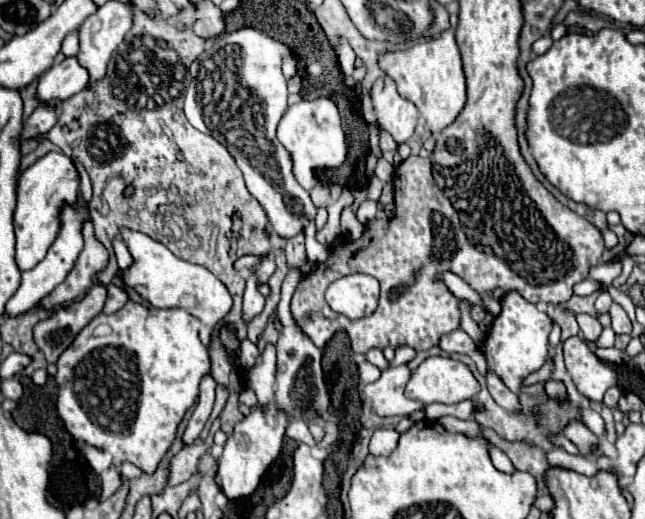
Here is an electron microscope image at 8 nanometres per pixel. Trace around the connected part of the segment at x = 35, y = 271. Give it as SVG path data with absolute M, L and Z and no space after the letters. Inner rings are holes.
M81 194L77 196L77 202L75 204L63 204L61 206L61 230L55 238L55 242L51 244L47 256L31 270L23 272L21 276L21 286L17 288L17 292L11 296L11 300L7 302L5 306L5 312L11 316L11 318L17 318L21 314L25 314L27 310L35 308L49 292L53 292L53 288L57 284L61 284L65 280L65 276L73 270L73 264L77 262L77 256L81 254L81 248L83 248L83 236L81 236L81 228L85 224L85 220L91 220L89 216L89 208L85 204L85 200L81 198Z

